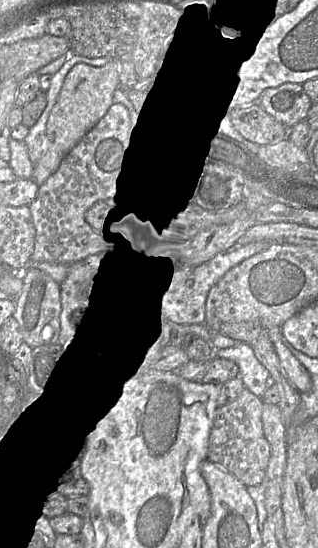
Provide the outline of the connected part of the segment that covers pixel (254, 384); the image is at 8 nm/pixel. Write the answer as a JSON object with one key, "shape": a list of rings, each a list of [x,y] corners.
{"shape":[[[237,343],[232,347],[214,350],[214,358],[222,358],[236,363],[239,368],[237,377],[242,380],[244,388],[256,396],[262,397],[270,386],[270,373],[258,361],[249,344]]]}

